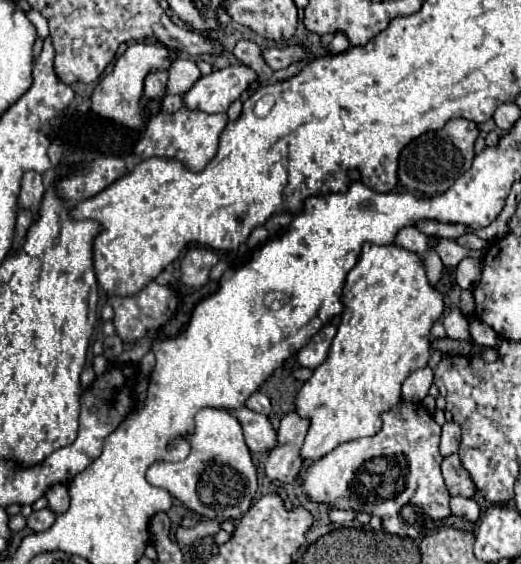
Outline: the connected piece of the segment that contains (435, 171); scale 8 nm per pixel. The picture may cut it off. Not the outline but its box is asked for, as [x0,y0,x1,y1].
[398,119,478,195]

